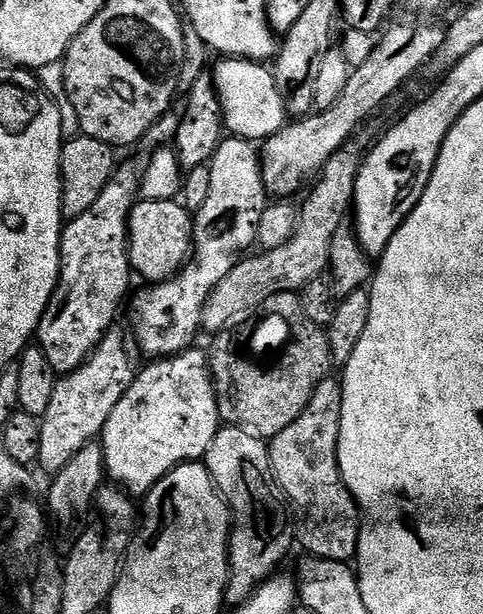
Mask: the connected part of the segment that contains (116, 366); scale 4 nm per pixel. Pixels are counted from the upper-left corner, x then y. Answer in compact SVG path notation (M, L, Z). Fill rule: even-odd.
M118 329L107 331L98 348L83 361L80 369L59 378L56 389L52 389L48 413L40 416L39 468L57 473L68 465L68 461L72 461L72 457L76 457L76 453L80 453L80 449L84 449L84 445L95 442L101 436L108 417L112 417L112 409L120 405L120 397L124 397L136 374L128 339L127 343Z

